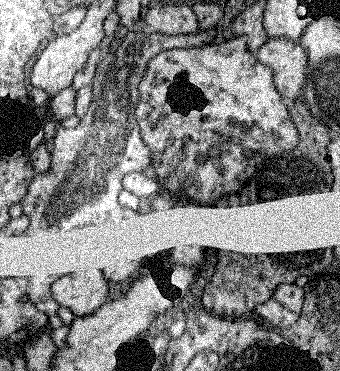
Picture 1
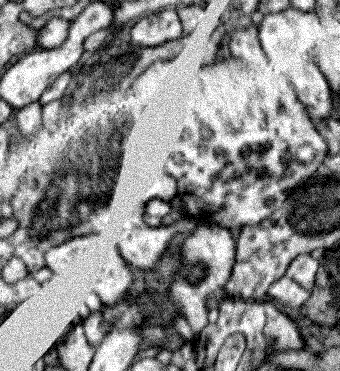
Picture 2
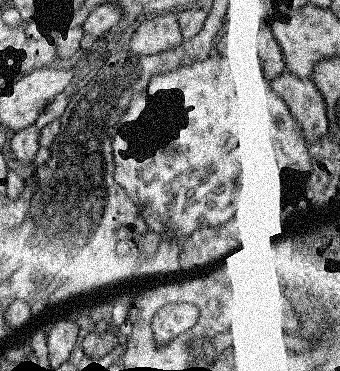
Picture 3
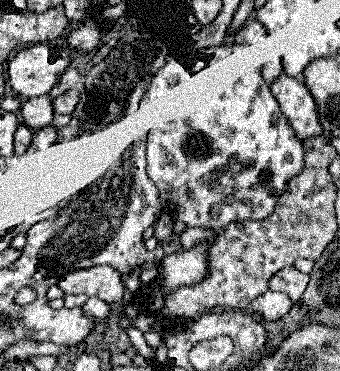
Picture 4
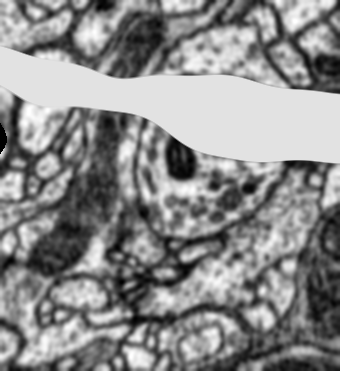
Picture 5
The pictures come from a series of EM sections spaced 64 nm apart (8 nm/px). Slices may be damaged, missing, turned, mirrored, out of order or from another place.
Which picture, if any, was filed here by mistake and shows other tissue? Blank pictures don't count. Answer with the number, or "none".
none

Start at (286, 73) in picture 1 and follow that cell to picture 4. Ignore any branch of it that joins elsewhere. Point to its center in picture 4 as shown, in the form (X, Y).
(298, 106)

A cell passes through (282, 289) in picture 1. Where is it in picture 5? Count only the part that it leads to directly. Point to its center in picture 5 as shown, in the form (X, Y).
(274, 287)

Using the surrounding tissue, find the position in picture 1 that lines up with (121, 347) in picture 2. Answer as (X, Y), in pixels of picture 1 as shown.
(95, 357)

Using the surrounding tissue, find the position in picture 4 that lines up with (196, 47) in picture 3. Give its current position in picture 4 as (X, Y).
(211, 34)

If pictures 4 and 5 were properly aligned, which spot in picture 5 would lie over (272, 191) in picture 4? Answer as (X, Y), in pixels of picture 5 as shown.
(257, 198)

